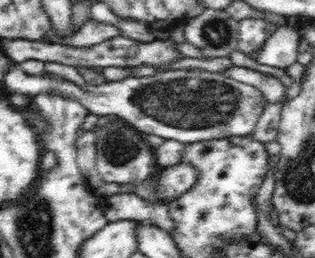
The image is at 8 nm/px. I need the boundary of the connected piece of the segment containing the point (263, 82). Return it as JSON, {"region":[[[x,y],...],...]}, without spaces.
{"region":[[[233,65],[230,69],[222,71],[222,74],[238,82],[258,88],[264,94],[266,101],[271,101],[272,104],[282,101],[287,89],[275,76],[270,76],[270,74],[258,72],[250,68]]]}

